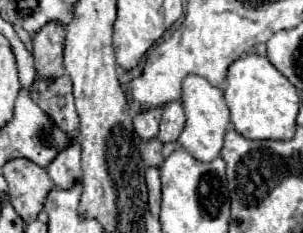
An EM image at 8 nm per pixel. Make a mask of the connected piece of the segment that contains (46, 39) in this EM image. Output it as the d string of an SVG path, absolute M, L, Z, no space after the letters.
M49 21L41 31L33 37L33 59L39 75L59 77L65 73L63 69L63 41L65 27L59 21Z

